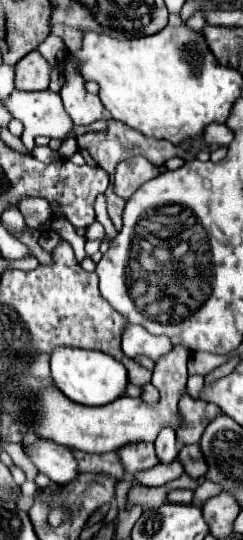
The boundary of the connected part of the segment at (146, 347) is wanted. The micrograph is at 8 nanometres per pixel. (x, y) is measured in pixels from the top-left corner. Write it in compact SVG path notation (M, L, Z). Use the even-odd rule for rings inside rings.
M126 325L122 331L122 351L128 357L148 355L152 361L158 361L166 351L170 351L170 341L164 337L150 335L144 327Z

